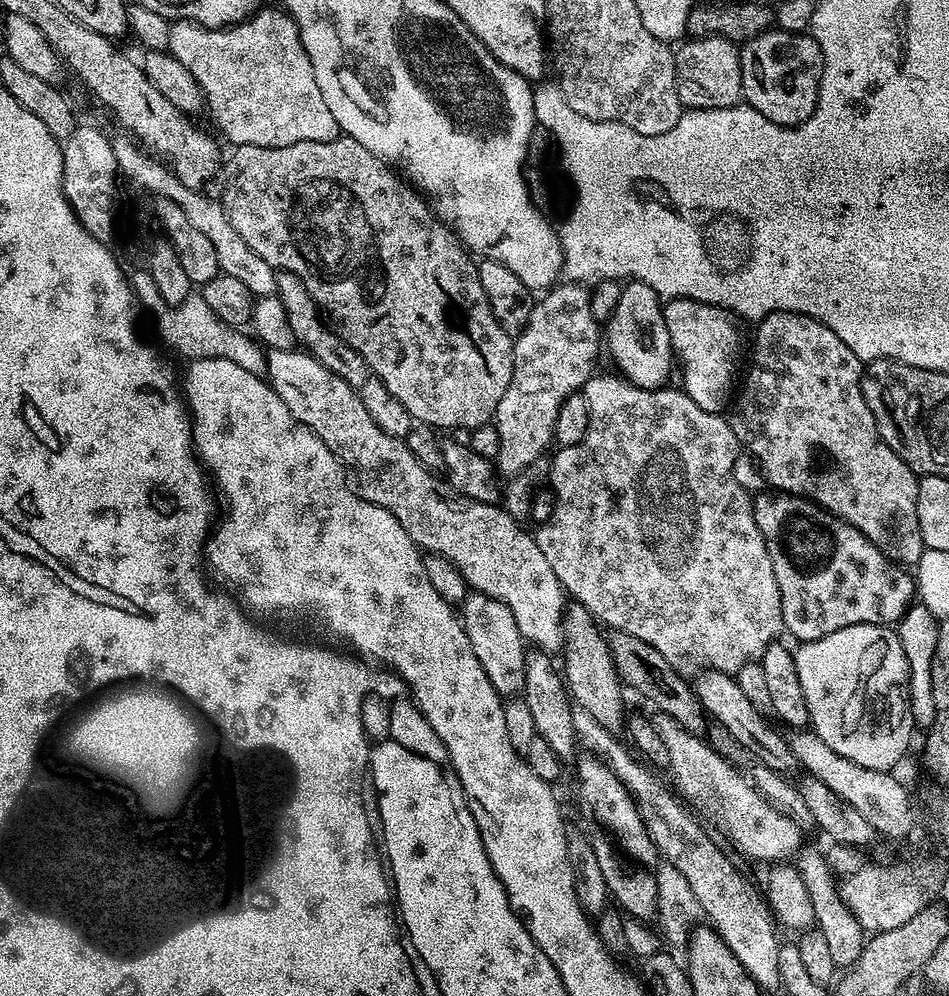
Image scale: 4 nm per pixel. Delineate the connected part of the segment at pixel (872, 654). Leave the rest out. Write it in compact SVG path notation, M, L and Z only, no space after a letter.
M859 624L858 626L846 626L842 630L834 630L834 634L826 634L826 638L803 641L795 649L796 669L798 670L798 682L802 682L802 694L806 694L806 706L808 707L808 719L811 731L816 733L830 750L842 754L842 758L850 758L850 762L858 762L858 766L866 766L870 770L882 770L892 772L895 764L908 752L912 744L912 711L910 710L910 698L908 697L908 666L906 653L902 650L902 642L897 633L891 627L883 624Z

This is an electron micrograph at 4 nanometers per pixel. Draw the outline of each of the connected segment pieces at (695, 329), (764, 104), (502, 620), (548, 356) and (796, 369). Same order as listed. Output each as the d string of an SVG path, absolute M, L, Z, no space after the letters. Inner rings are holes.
M670 300L663 309L666 330L670 330L672 355L678 361L679 371L680 368L684 371L683 391L694 398L702 410L723 413L733 399L732 383L736 380L736 367L744 352L741 321L726 308L697 300Z
M769 30L753 40L743 41L740 48L740 69L742 70L742 96L751 111L762 114L771 124L781 124L783 128L796 128L816 109L820 93L820 79L824 69L822 50L810 34L797 34L781 30Z
M469 593L460 608L461 624L466 630L474 656L502 698L523 693L525 686L526 644L510 608L501 600L480 593Z
M560 282L551 290L545 291L538 302L533 303L530 322L526 324L512 345L512 381L506 386L506 394L502 394L502 402L498 402L498 410L494 417L496 436L500 439L500 449L494 455L494 464L501 477L516 476L530 462L541 459L545 455L548 443L553 443L556 434L558 410L566 398L577 395L593 374L592 368L602 356L602 324L590 314L591 291L583 284Z
M771 312L766 319L759 321L756 328L756 349L752 352L752 369L748 372L748 377L744 380L744 389L739 389L734 400L734 407L731 409L730 423L734 434L738 438L741 449L746 450L760 463L760 472L764 475L764 480L769 484L769 489L776 492L786 492L790 496L805 496L815 504L820 505L828 512L839 516L850 526L854 526L863 536L870 538L874 546L878 546L886 553L888 559L896 561L901 566L915 566L924 553L924 543L922 542L922 530L918 530L918 486L920 485L917 473L912 471L912 467L906 463L882 438L878 426L874 422L874 414L870 414L870 406L866 406L866 398L860 389L860 382L864 379L865 365L856 357L854 350L830 330L822 322L818 322L809 316L803 316L797 312Z

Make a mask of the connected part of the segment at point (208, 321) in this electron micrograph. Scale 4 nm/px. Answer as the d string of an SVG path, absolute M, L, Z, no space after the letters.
M146 270L131 273L130 283L132 291L141 309L148 312L156 312L156 328L160 331L160 336L177 352L178 355L188 355L192 360L206 358L226 358L226 362L235 362L237 366L242 366L242 370L260 374L266 368L266 352L263 347L247 331L230 326L214 314L206 306L203 295L191 294L186 299L175 305L166 304L161 301L158 294L158 286L154 286L152 275Z

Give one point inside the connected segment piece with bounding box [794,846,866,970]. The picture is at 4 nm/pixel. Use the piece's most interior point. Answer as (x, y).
(845, 938)

